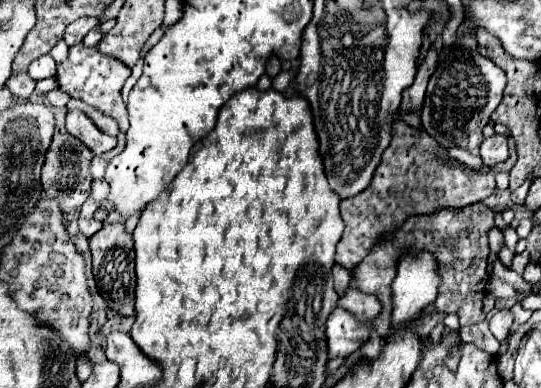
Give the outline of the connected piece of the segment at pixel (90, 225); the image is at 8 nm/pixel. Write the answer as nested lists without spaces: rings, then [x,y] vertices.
[[[80,218],[78,226],[80,226],[80,234],[84,234],[86,238],[92,238],[102,228],[102,222],[94,218]]]

